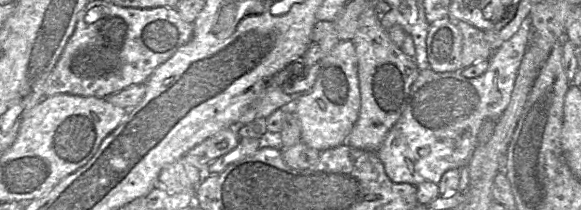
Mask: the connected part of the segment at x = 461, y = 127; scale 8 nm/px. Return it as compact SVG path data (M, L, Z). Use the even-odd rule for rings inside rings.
M527 17L519 30L493 52L488 70L477 78L465 78L460 71L420 71L410 89L403 114L376 152L392 182L414 186L425 181L438 184L447 170L466 166L465 160L457 156L455 143L466 132L477 136L485 120L498 120L502 116L510 103L519 66L531 42L531 34L532 23ZM422 147L429 149L428 155L424 157L418 153Z

